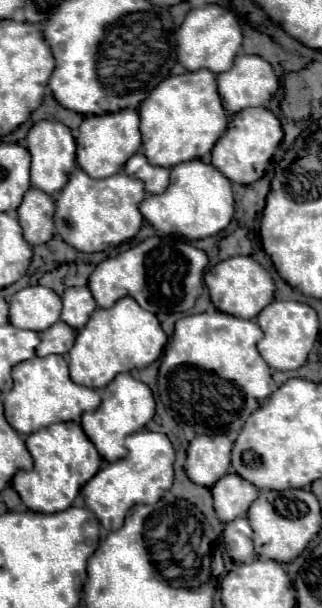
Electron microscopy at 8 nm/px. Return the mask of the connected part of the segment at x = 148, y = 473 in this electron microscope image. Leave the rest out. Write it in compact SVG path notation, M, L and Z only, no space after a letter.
M142 429L128 435L124 447L128 449L128 455L100 469L96 477L92 477L92 481L88 481L88 485L84 485L80 491L86 507L92 509L98 515L100 523L110 531L122 527L130 507L152 505L160 501L164 491L168 491L174 481L174 447L164 433Z

